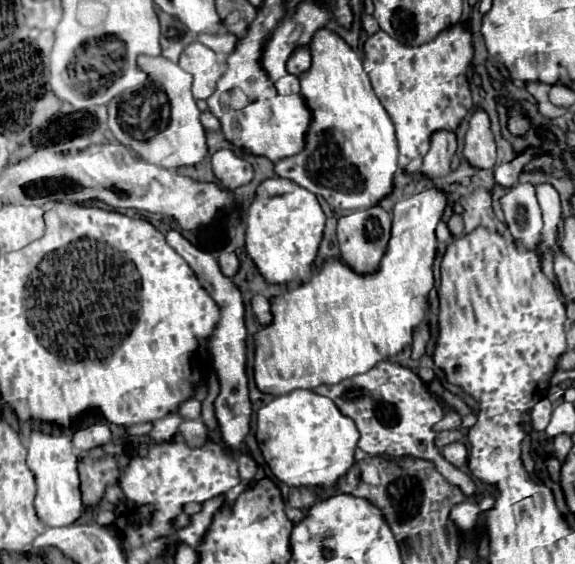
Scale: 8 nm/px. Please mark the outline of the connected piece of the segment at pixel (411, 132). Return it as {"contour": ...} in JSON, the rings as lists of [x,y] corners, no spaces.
{"contour":[[[456,24],[440,32],[432,42],[422,46],[402,46],[386,32],[376,32],[364,44],[364,72],[370,76],[372,88],[396,126],[400,158],[398,164],[406,172],[416,172],[430,146],[430,134],[446,128],[456,130],[460,120],[472,108],[468,88],[468,66],[472,62],[472,38],[464,24]]]}

